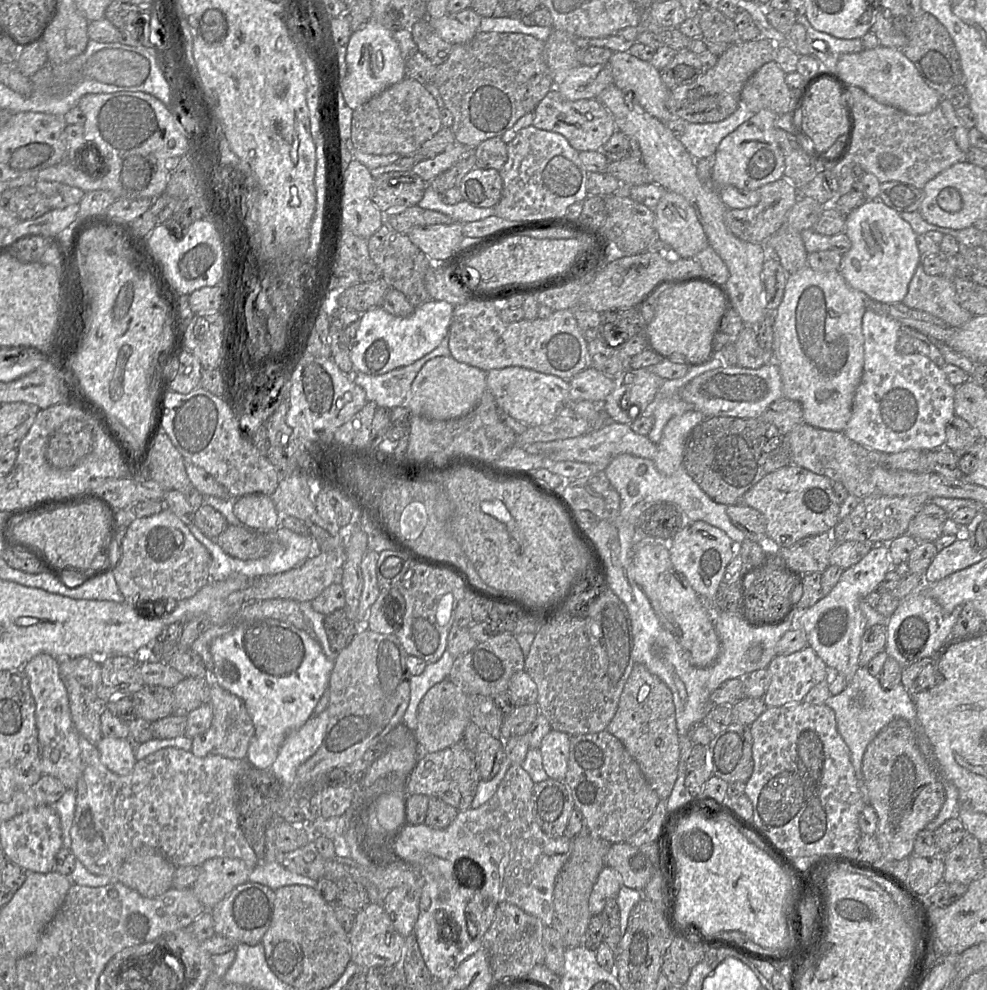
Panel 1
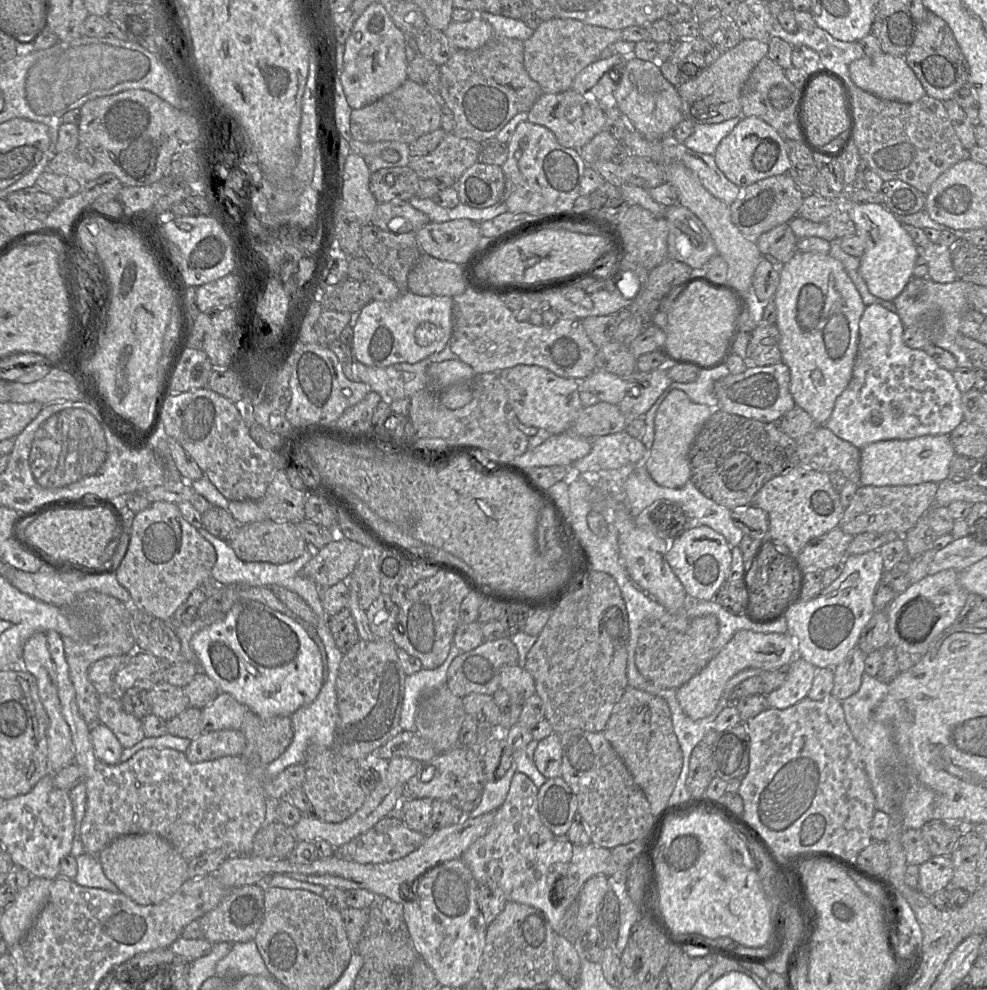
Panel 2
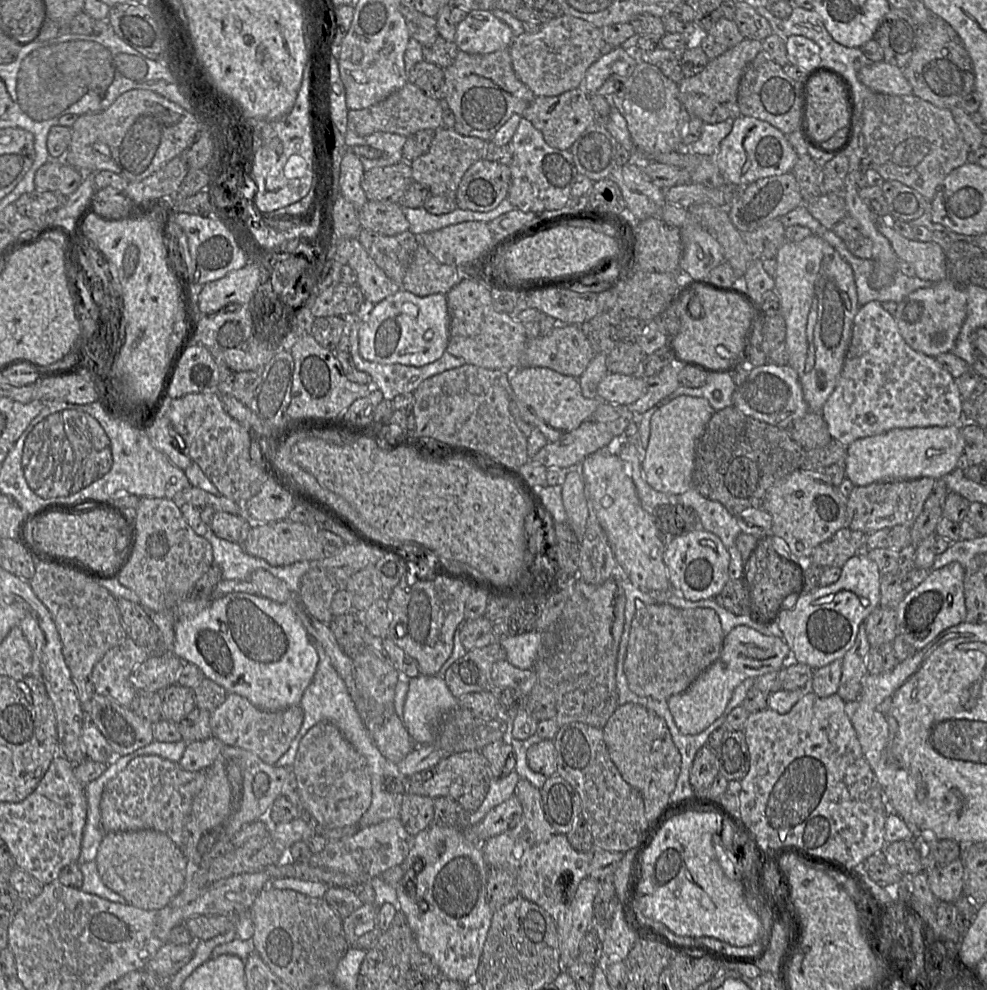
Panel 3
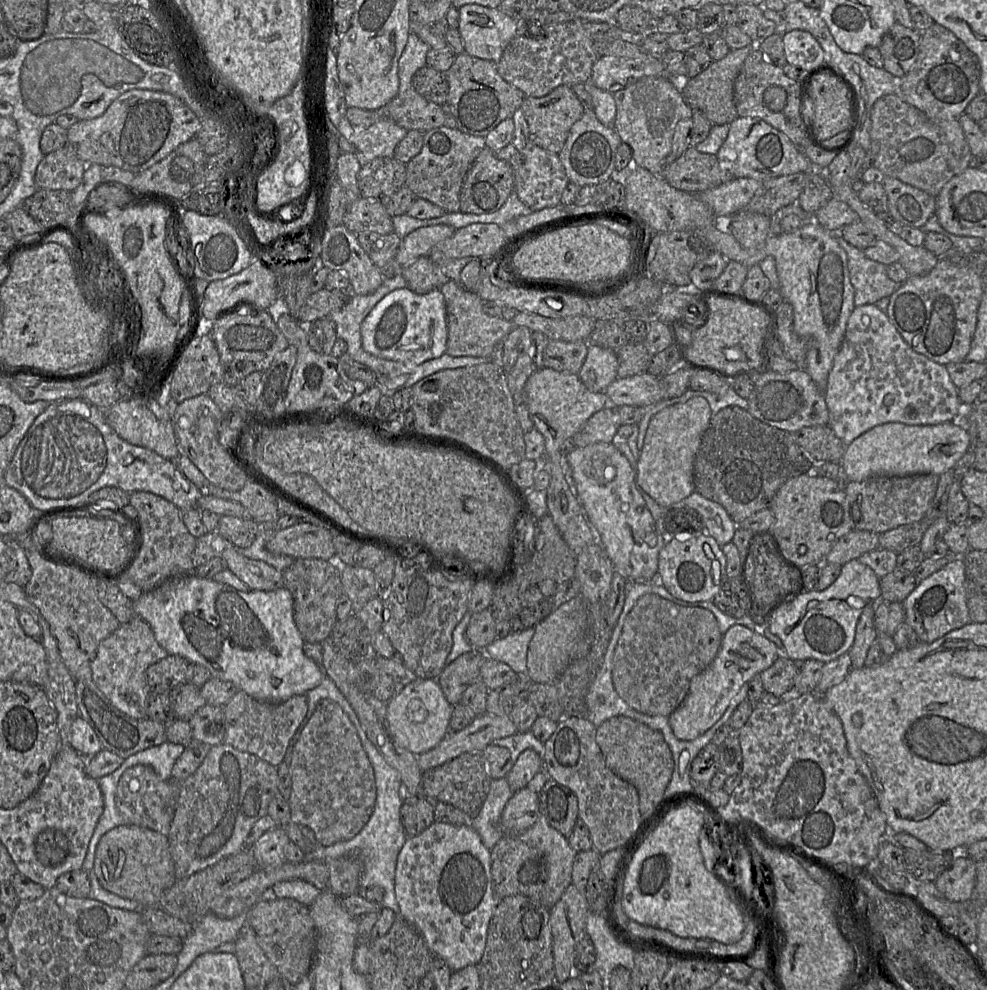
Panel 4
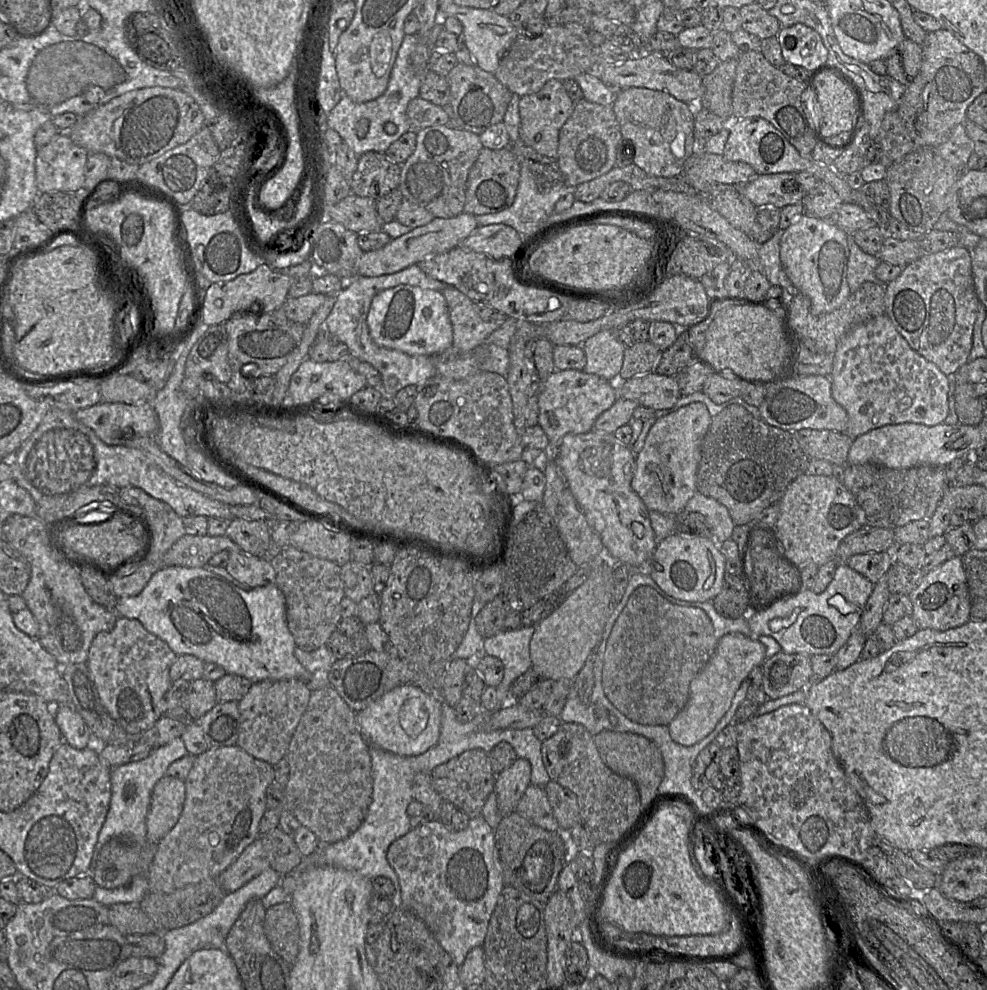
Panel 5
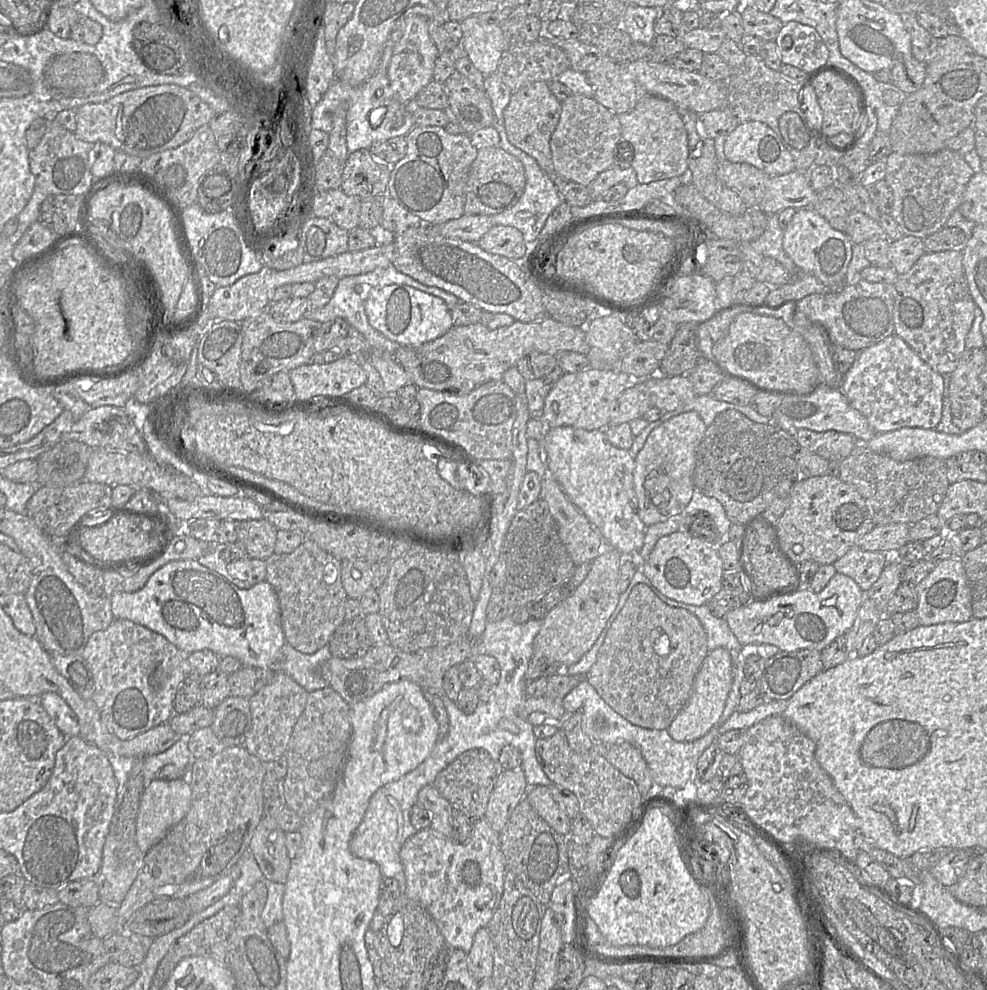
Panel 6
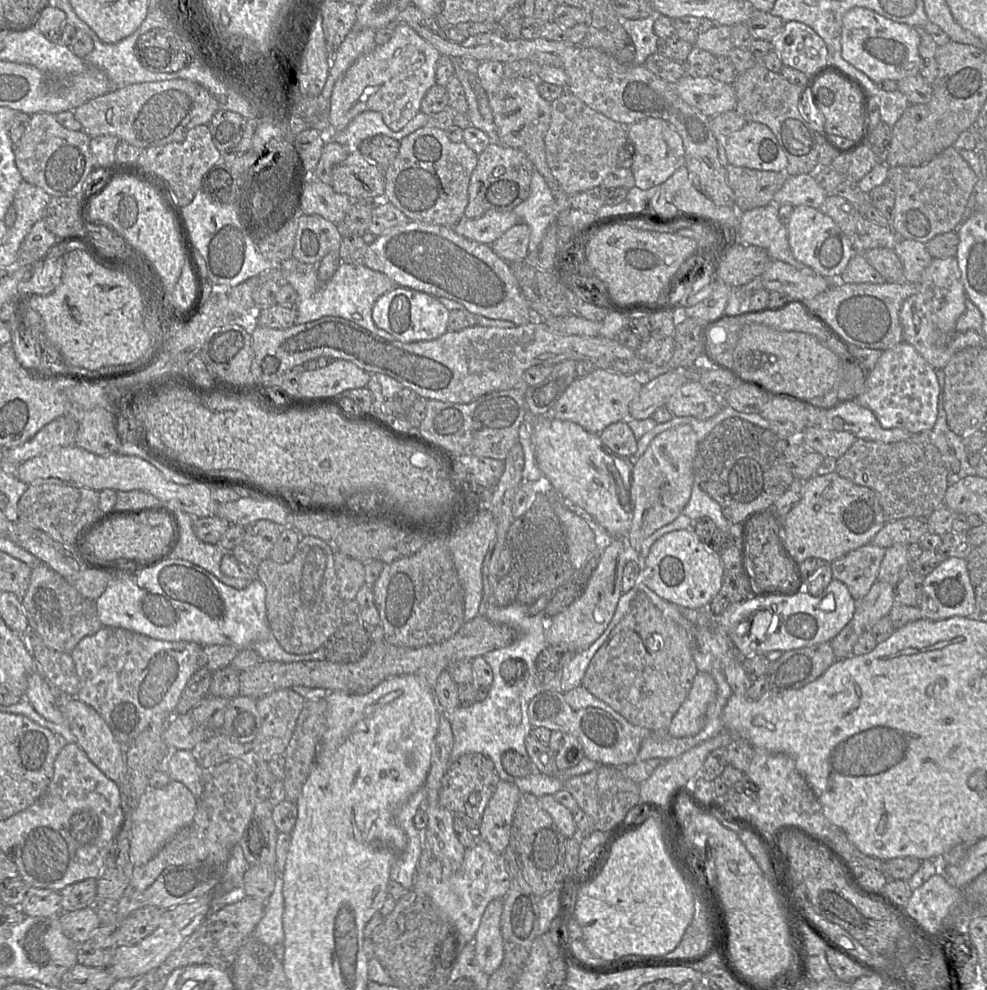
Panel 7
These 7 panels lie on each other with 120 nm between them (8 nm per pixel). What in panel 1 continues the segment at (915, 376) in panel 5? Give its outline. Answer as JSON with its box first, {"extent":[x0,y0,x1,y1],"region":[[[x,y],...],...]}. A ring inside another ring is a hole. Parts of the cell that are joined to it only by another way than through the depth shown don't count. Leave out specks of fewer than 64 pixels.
{"extent":[843,309,955,453],"region":[[[867,309],[862,318],[862,332],[864,336],[864,367],[861,381],[856,389],[853,404],[852,404],[852,414],[851,418],[848,421],[846,427],[843,430],[843,433],[852,441],[875,451],[882,453],[898,453],[905,450],[913,449],[918,451],[931,451],[937,450],[939,448],[945,447],[946,441],[946,426],[948,422],[955,416],[954,411],[954,396],[955,396],[955,387],[953,387],[947,377],[936,363],[931,361],[928,357],[919,354],[917,352],[913,354],[900,354],[897,349],[897,341],[901,336],[901,327],[902,325],[895,319],[879,314],[872,309]]]}

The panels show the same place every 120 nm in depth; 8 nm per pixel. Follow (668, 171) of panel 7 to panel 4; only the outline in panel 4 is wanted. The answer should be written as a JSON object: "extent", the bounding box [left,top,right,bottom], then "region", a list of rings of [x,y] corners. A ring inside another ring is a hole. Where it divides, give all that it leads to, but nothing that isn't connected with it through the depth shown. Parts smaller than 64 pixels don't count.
{"extent":[613,76,694,175],"region":[[[648,76],[613,94],[617,109],[614,129],[621,141],[632,150],[632,167],[661,175],[691,147],[690,130],[694,109],[685,101],[679,82],[667,76]]]}

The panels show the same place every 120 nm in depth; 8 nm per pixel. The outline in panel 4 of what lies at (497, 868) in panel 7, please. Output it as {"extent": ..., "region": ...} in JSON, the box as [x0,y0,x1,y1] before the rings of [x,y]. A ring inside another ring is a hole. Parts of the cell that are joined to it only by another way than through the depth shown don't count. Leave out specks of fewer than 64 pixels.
{"extent":[395,821,501,972],"region":[[[434,821],[420,834],[408,837],[400,850],[395,871],[395,898],[400,909],[399,916],[420,933],[433,956],[443,959],[452,972],[469,965],[477,965],[485,949],[489,921],[499,900],[501,900],[496,897],[492,887],[491,852],[484,846],[480,836],[470,825],[451,825]]]}

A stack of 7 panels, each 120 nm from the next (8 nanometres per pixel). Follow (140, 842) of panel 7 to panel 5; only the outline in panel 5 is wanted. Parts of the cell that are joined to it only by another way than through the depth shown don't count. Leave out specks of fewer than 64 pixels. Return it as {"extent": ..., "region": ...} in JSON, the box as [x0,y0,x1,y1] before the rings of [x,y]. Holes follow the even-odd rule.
{"extent":[146,776,185,843],"region":[[[164,776],[154,786],[146,817],[148,841],[158,843],[177,823],[185,802],[185,782]]]}

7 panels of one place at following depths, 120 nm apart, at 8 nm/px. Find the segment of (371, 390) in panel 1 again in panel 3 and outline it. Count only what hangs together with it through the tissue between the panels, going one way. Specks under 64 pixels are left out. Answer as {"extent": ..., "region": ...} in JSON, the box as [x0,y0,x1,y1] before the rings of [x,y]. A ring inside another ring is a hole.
{"extent":[341,316,467,400],"region":[[[361,316],[341,317],[346,318],[345,333],[343,333],[343,335],[348,335],[350,339],[350,354],[353,358],[356,368],[360,371],[368,373],[371,376],[373,388],[378,388],[382,392],[385,400],[393,400],[395,396],[402,393],[413,393],[421,382],[432,377],[433,375],[467,364],[464,359],[457,358],[447,351],[445,351],[438,360],[421,367],[402,364],[381,364],[378,362],[368,361],[363,358],[359,352],[358,332],[361,326]]]}

